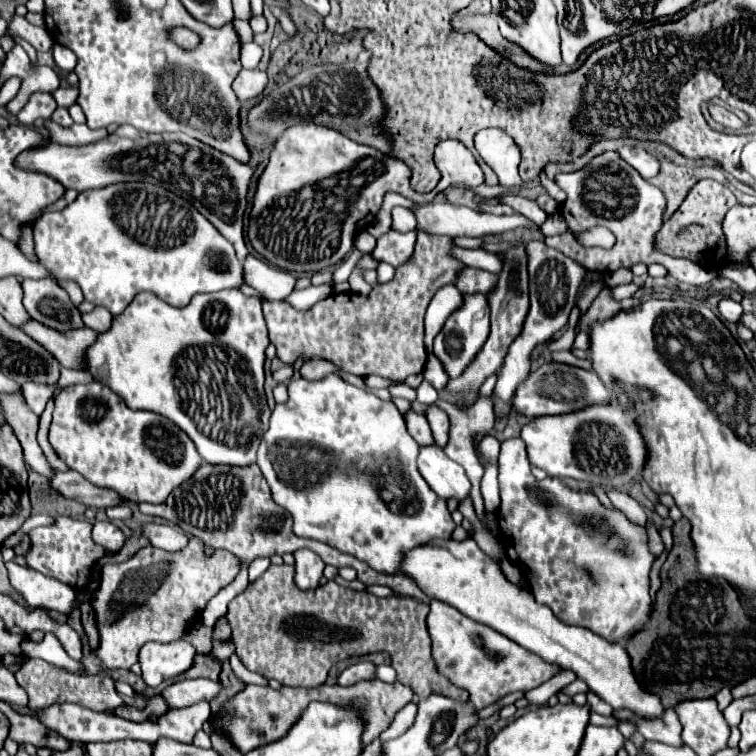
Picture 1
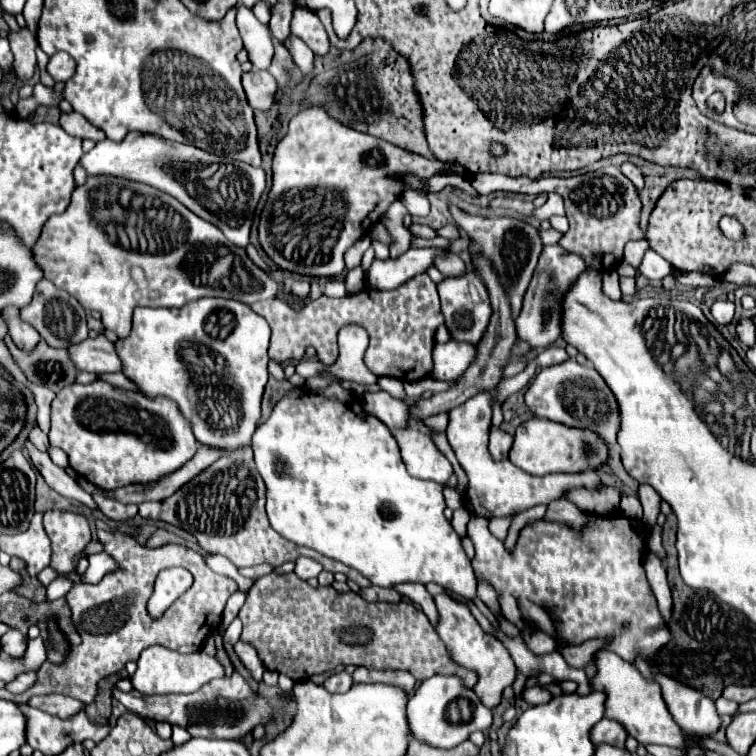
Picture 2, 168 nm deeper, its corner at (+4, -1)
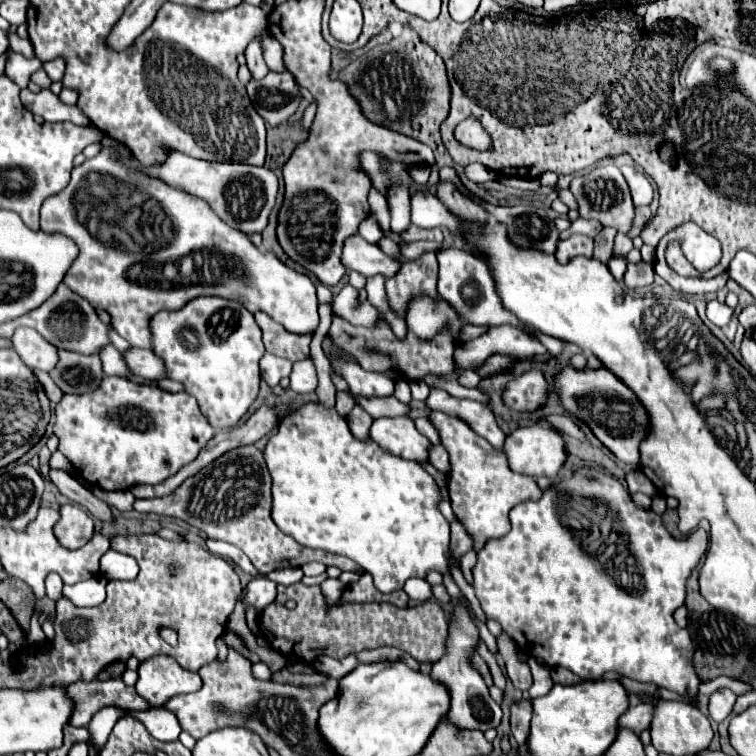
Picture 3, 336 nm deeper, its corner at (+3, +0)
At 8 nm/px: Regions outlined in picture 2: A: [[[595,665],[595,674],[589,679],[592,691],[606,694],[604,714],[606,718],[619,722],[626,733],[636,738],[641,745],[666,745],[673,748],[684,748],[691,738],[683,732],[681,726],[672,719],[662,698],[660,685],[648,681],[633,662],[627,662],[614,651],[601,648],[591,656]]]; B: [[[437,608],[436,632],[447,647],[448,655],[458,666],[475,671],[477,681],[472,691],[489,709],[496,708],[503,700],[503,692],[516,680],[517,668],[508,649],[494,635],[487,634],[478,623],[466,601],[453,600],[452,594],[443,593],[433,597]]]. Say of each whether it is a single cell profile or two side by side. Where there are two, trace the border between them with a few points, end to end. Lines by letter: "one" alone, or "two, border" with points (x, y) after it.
A: one
B: one

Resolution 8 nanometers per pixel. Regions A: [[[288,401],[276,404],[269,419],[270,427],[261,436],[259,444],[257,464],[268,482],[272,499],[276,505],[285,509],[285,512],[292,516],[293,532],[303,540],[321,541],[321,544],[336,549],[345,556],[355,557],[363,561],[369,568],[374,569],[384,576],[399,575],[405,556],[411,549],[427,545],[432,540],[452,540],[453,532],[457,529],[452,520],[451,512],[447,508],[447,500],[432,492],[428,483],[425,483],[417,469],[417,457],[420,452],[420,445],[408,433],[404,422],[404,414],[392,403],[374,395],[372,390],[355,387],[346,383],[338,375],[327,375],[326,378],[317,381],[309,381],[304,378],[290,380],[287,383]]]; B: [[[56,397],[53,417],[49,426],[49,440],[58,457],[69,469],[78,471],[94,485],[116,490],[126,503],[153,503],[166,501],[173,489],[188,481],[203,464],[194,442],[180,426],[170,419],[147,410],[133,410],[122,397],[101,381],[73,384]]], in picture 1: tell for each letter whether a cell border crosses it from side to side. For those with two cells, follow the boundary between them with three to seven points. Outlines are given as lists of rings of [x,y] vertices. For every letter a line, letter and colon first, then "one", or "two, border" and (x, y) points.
A: one
B: one

